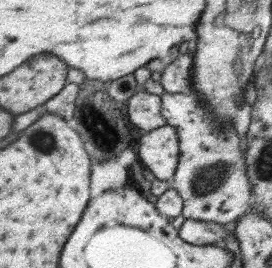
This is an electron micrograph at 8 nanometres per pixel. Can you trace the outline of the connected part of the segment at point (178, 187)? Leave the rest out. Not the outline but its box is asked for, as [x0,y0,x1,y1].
[162,92,251,224]

